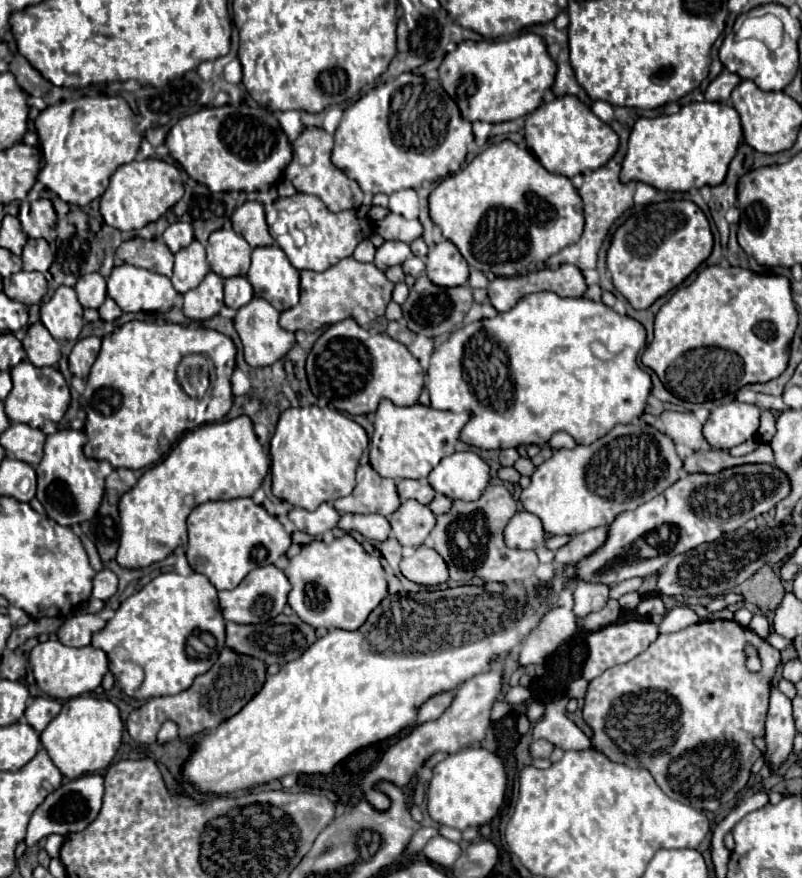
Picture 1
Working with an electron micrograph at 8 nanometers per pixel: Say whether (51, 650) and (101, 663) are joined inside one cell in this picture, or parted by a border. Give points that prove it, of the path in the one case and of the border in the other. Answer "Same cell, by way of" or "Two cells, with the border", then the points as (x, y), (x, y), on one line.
Same cell, by way of (57, 646), (73, 661), (78, 669)

